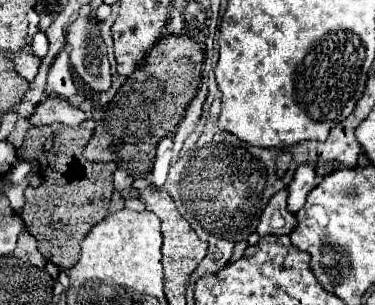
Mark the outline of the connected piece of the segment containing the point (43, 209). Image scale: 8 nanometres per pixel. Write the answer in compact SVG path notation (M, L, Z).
M87 119L79 127L67 127L67 125L45 125L45 127L33 127L27 131L23 147L17 149L19 159L37 159L43 183L37 189L25 191L25 207L21 209L21 219L25 221L25 227L29 233L37 239L41 255L55 263L59 269L71 269L79 261L81 241L91 231L93 225L97 225L101 219L107 217L109 199L113 193L113 173L117 169L115 163L91 163L83 157L83 149L87 147L91 135L95 129L95 121Z

